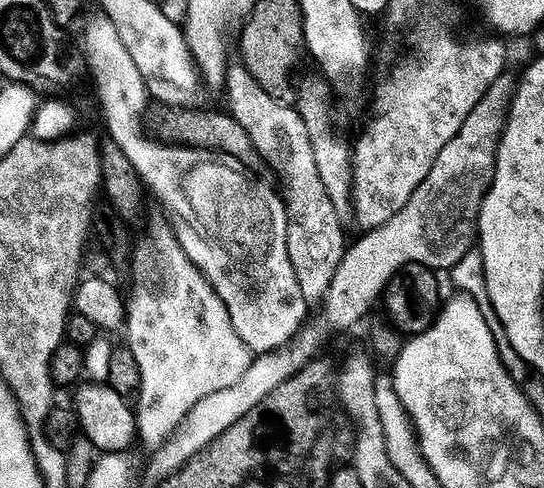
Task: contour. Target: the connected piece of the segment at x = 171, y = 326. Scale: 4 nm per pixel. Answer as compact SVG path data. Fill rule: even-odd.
M161 220L151 221L145 237L132 245L127 276L133 279L133 285L127 292L127 319L123 327L124 334L129 335L127 347L135 354L141 379L135 393L137 436L149 450L164 444L199 398L207 398L207 394L215 394L215 390L223 390L238 380L251 359L248 346L235 334L235 326L231 326L219 294L215 294L201 269L189 259L177 241L176 231L166 221L165 224Z

